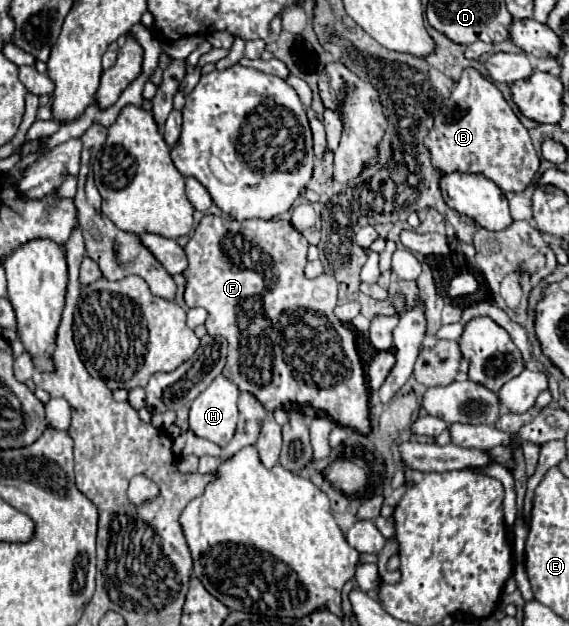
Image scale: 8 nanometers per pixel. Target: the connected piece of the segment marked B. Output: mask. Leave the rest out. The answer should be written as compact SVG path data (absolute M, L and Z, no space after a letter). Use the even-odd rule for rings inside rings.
M466 67L458 79L450 101L434 117L434 127L424 141L432 153L432 165L448 175L454 171L476 173L492 179L504 193L520 193L532 181L540 167L538 153L530 141L528 129L520 123L502 91L474 67Z

